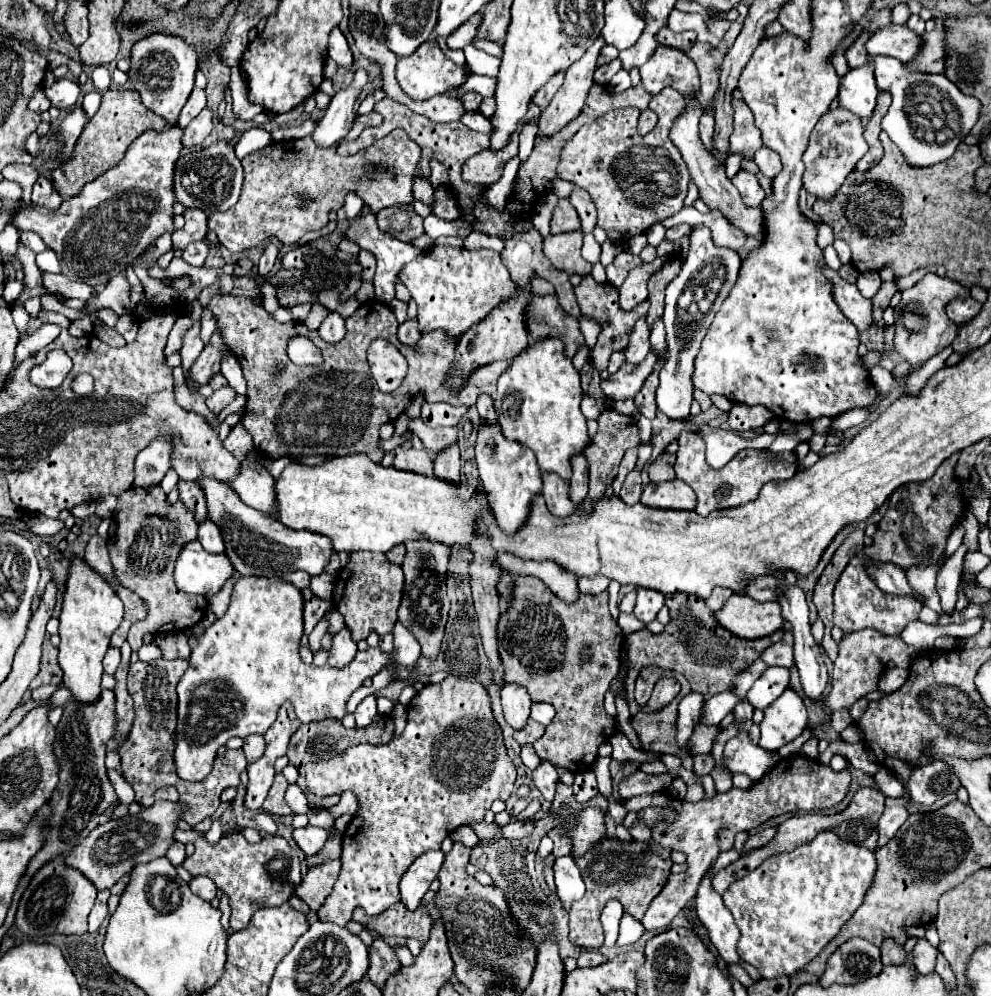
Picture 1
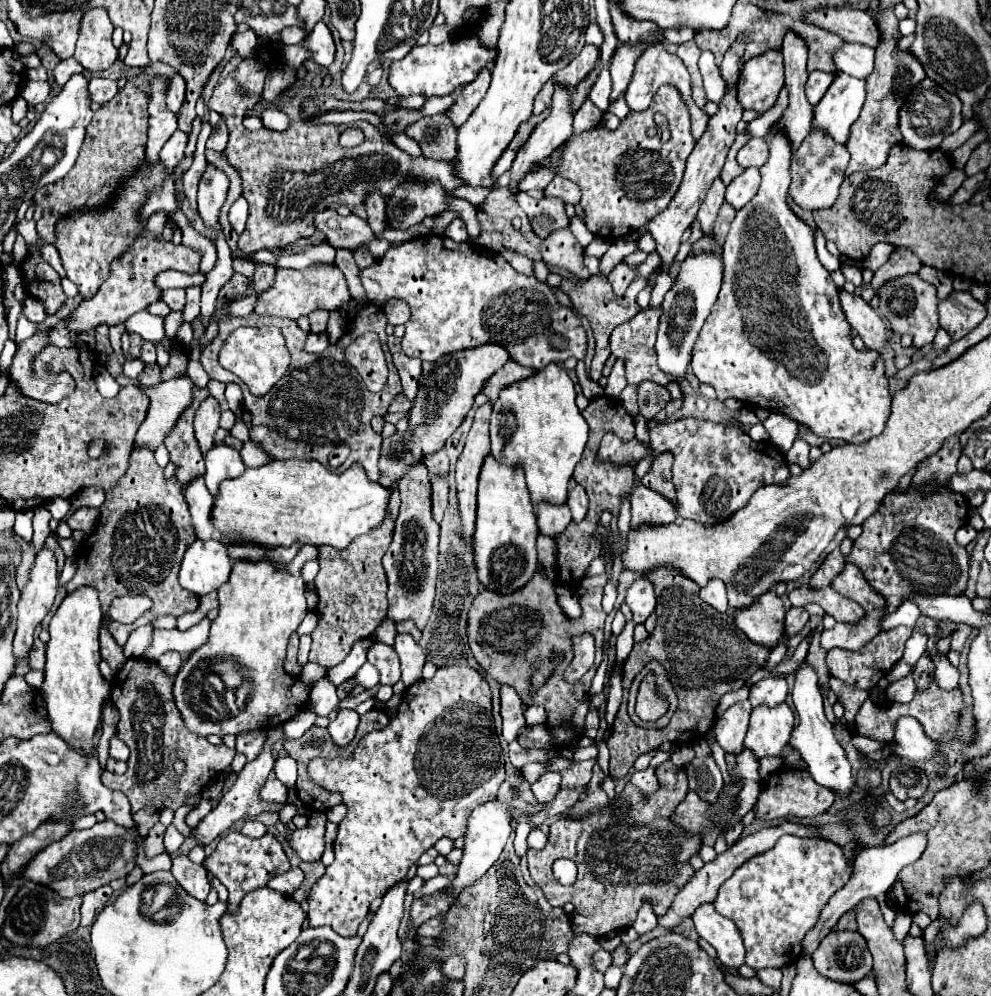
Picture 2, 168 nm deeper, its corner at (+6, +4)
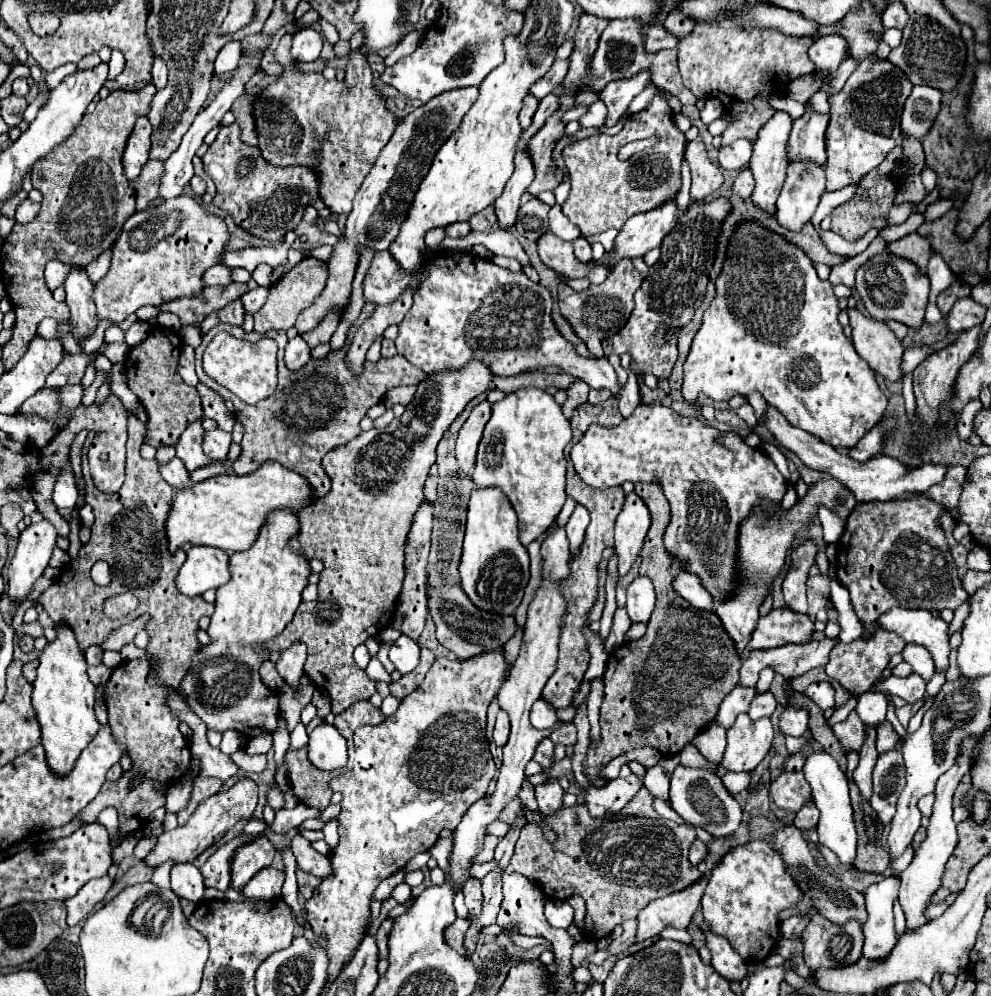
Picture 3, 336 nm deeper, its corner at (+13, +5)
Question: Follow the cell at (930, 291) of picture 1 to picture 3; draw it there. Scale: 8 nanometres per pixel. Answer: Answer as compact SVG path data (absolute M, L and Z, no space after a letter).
M876 254L856 270L856 288L872 318L882 322L896 320L914 330L918 330L924 324L924 312L926 312L928 294L930 294L930 280L912 262L890 254Z

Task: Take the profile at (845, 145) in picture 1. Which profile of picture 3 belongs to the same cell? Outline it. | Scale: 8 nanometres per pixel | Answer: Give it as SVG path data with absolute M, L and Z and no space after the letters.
M814 162L788 164L788 176L776 206L780 224L790 230L800 230L814 216L824 190L826 166L814 166Z

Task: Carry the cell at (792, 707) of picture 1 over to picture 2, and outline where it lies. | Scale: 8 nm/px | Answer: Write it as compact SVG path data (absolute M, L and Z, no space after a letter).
M787 703L777 707L755 707L743 741L745 749L749 749L757 759L765 755L779 755L793 731L793 719L793 711Z

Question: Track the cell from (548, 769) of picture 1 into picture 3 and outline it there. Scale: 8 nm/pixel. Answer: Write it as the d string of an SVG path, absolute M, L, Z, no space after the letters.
M556 780L538 784L536 786L536 802L538 802L542 816L554 816L562 808L562 796L564 796L564 790Z

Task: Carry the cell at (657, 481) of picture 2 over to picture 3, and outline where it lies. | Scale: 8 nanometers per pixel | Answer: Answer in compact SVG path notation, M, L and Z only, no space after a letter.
M638 482L634 492L646 502L652 514L652 526L646 536L644 548L640 552L642 556L640 574L648 576L654 582L656 606L654 606L654 614L650 616L648 632L644 634L644 638L636 642L626 642L610 654L610 660L604 672L604 702L600 708L602 740L598 746L588 748L588 756L584 760L586 774L590 776L590 782L596 786L606 784L604 780L598 778L598 770L606 762L610 762L616 756L626 754L628 750L654 746L662 754L678 754L706 724L714 720L720 702L738 684L738 672L744 662L744 656L738 654L734 640L726 634L722 620L718 618L716 612L698 610L690 606L684 598L678 598L678 594L674 594L672 582L678 574L686 572L686 568L680 560L672 558L664 546L664 532L666 532L666 526L670 524L670 506L666 502L666 496L662 494L662 486L658 486L658 482Z

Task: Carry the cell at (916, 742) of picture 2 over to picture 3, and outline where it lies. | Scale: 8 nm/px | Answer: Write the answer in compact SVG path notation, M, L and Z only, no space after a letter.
M872 690L860 694L858 704L856 704L856 712L858 712L860 720L872 728L878 728L886 722L886 710L888 710L886 696L872 692Z

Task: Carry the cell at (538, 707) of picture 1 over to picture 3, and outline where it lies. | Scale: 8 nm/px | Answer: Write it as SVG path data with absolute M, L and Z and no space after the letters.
M540 698L534 706L532 706L532 712L530 712L530 722L534 728L552 728L556 722L558 722L558 716L556 716L556 708L546 702L544 698Z

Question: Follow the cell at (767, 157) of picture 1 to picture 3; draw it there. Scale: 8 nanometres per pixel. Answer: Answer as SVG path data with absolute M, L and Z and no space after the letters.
M742 138L742 140L736 140L728 146L722 146L718 162L726 170L740 170L748 164L750 156L752 156L752 142Z

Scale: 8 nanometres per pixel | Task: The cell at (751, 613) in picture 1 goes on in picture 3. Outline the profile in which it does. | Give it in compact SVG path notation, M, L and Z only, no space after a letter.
M772 608L766 616L760 616L750 642L748 650L760 650L760 648L776 648L784 644L802 644L810 640L810 634L814 632L814 622L806 614L796 614L788 608L776 610Z

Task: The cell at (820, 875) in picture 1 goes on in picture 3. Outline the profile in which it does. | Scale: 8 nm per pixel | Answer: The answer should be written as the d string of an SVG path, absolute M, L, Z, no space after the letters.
M750 840L732 848L730 854L722 858L722 864L712 872L702 896L702 914L716 934L730 940L744 962L758 964L776 948L780 938L778 914L798 906L798 902L802 902L802 888L788 872L788 864L780 858L778 850L774 850L766 840Z

